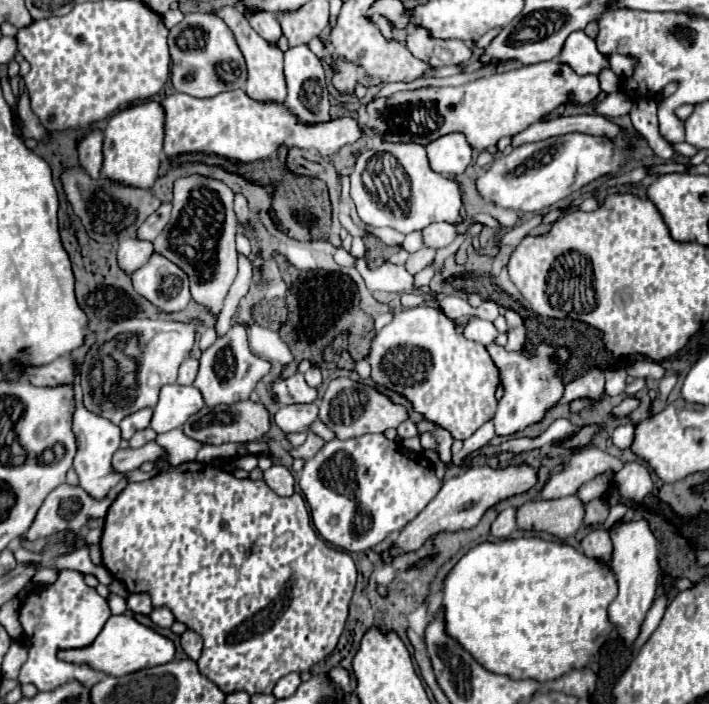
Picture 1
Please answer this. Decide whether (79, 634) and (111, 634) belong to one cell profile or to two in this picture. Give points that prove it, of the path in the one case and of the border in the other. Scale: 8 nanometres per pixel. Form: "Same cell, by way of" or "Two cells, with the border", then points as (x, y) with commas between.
Two cells, with the border (105, 676), (101, 671), (92, 669), (90, 665), (70, 663), (60, 659), (58, 653), (63, 650), (83, 649), (92, 645), (112, 615)

